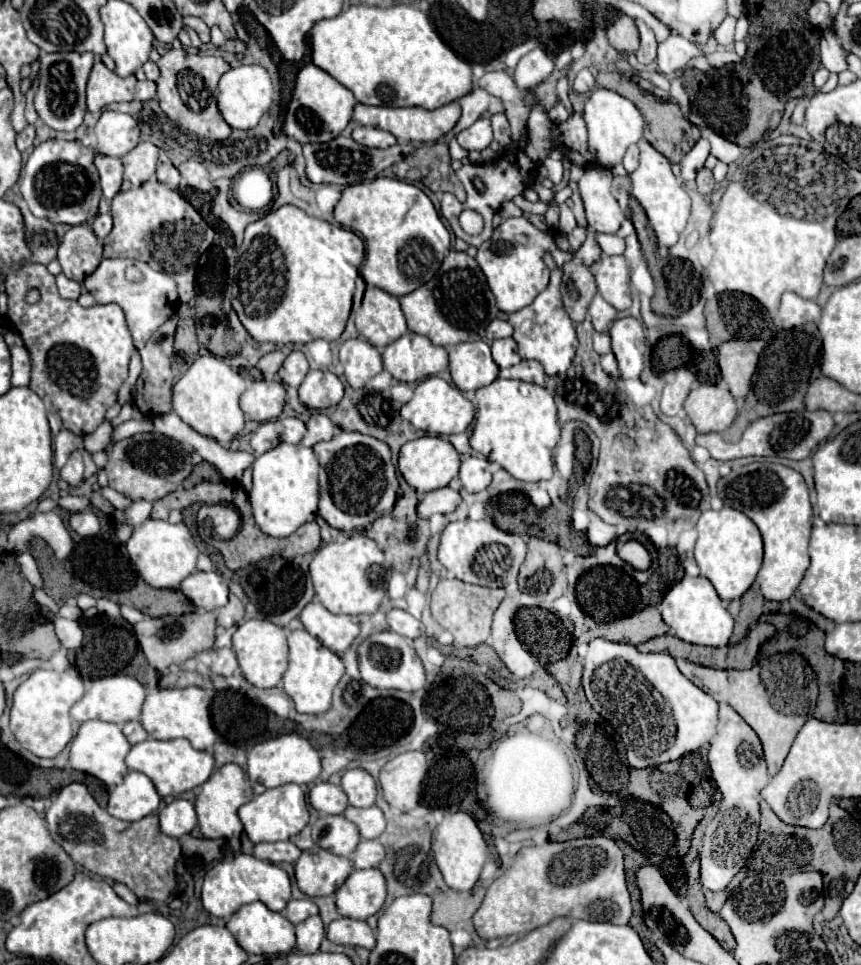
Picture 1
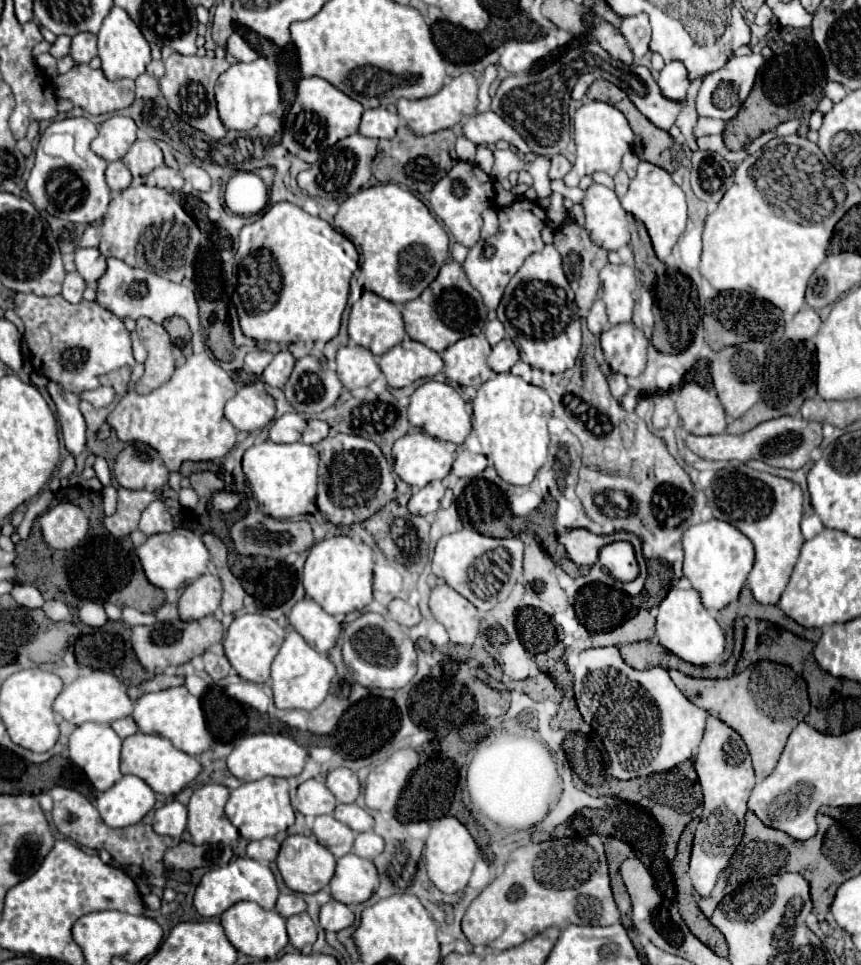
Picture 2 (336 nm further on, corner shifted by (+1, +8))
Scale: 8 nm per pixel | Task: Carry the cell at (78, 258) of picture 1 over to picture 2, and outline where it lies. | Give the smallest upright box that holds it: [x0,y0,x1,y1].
[75,247,105,281]

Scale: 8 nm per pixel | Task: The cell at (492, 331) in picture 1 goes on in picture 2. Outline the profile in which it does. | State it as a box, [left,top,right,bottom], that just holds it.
[485,319,505,345]

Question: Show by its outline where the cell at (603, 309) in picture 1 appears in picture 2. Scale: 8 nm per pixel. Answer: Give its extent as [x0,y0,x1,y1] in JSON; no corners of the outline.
[587,299,609,333]

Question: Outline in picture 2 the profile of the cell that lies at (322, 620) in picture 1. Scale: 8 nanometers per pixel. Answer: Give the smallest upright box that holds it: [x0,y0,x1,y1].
[289,597,341,653]

